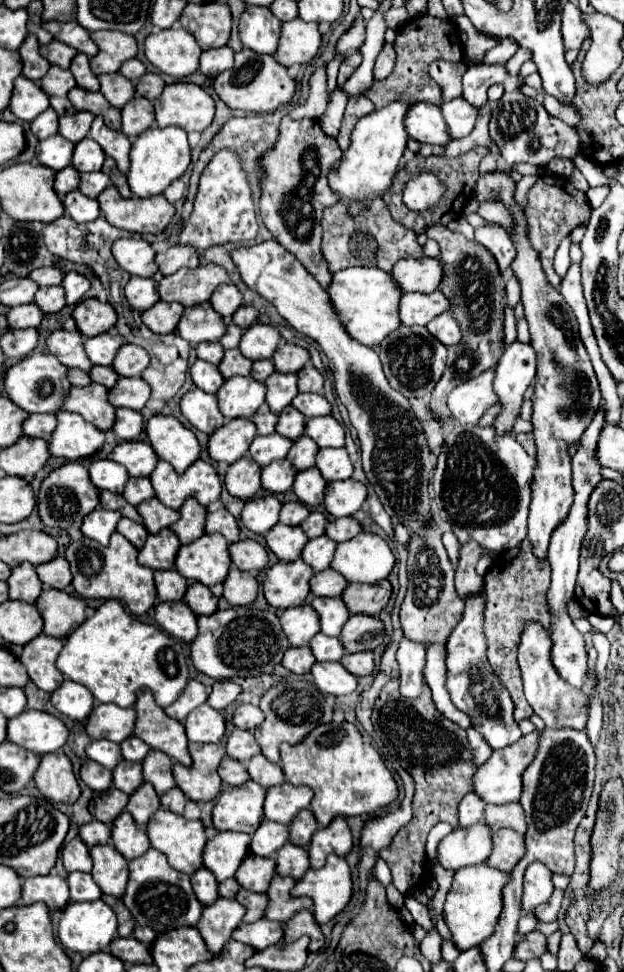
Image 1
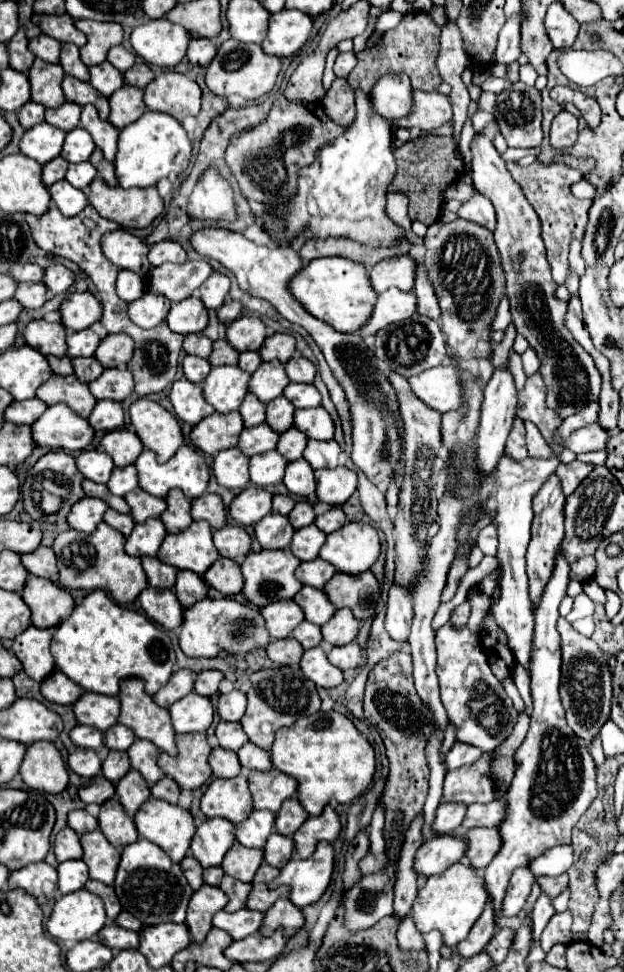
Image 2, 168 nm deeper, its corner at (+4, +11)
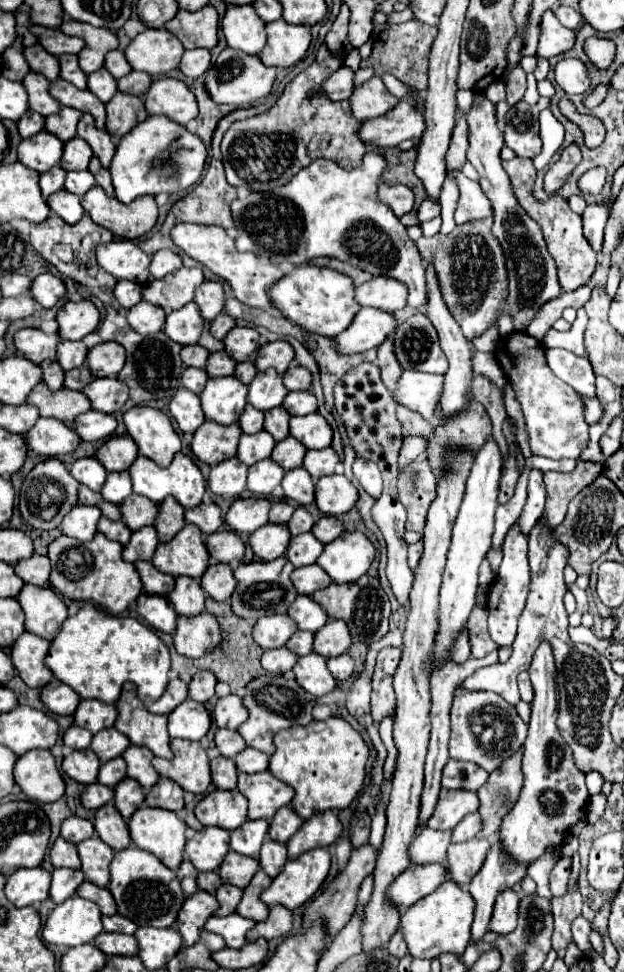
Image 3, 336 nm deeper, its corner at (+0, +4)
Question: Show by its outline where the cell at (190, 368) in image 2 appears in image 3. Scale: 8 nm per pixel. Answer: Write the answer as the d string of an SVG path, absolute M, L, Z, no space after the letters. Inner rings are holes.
M186 368L182 374L184 388L188 388L194 394L202 392L202 388L206 386L206 380L208 380L208 374L202 368Z

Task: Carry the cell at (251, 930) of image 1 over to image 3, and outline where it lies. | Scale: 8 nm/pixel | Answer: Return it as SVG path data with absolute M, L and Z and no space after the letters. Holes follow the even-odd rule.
M230 914L224 918L216 918L216 916L210 918L204 928L214 934L220 934L226 940L228 948L242 948L246 944L248 930L252 930L254 924L256 924L254 920L246 920L238 914Z

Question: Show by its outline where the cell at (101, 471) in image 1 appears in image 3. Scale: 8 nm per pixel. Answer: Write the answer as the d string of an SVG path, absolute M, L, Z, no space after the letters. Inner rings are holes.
M78 458L78 460L72 464L70 472L72 472L72 476L74 476L80 484L88 486L88 488L94 490L94 492L100 492L102 484L104 484L104 480L106 480L106 476L108 476L106 468L102 468L96 458Z

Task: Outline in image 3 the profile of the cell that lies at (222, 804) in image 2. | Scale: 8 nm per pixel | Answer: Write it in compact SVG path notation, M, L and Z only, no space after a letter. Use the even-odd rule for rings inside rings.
M212 790L196 806L196 818L204 826L232 830L248 820L248 800L238 790Z

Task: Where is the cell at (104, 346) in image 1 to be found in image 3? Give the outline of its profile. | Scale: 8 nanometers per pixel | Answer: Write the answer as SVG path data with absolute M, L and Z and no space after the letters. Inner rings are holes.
M60 342L58 344L58 364L68 372L72 368L78 368L86 362L86 350L88 346L80 342Z

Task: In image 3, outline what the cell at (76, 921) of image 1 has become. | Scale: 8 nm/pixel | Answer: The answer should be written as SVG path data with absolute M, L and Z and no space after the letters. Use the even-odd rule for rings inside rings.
M72 896L52 910L42 936L48 944L72 948L92 942L102 930L100 908L90 900Z

